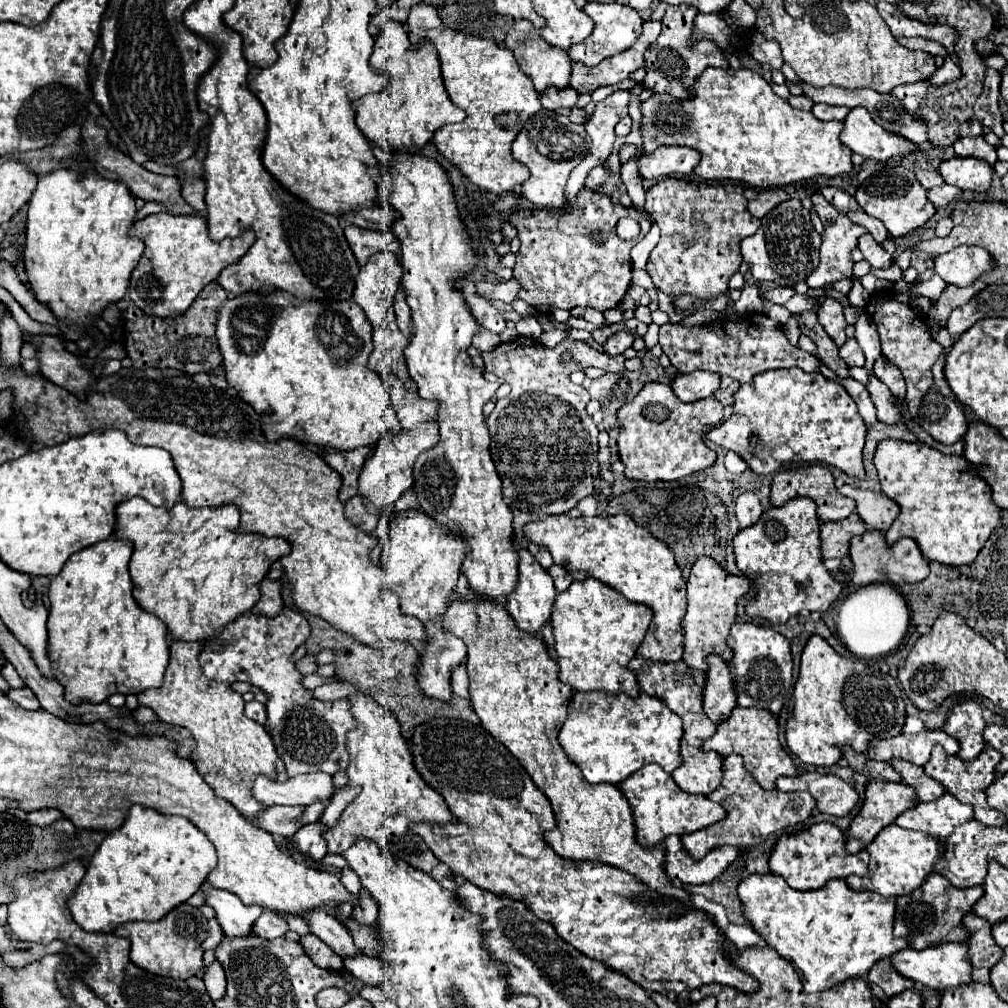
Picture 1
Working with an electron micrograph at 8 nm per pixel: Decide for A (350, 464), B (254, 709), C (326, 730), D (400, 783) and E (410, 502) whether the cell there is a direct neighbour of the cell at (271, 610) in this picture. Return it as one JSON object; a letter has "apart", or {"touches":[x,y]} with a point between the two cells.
{"A":"apart","B":"apart","C":{"touches":[265,615]},"D":"apart","E":"apart"}

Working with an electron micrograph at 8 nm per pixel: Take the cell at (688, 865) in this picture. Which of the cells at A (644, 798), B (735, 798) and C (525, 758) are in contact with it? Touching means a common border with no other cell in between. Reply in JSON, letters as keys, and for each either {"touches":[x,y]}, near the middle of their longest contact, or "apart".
{"A":{"touches":[671,835]},"B":{"touches":[708,852]},"C":{"touches":[663,867]}}

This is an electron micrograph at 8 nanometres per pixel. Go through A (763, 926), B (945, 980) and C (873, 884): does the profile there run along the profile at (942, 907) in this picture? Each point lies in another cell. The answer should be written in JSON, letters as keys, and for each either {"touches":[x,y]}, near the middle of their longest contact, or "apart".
{"A":{"touches":[894,925]},"B":{"touches":[936,944]},"C":{"touches":[917,889]}}

